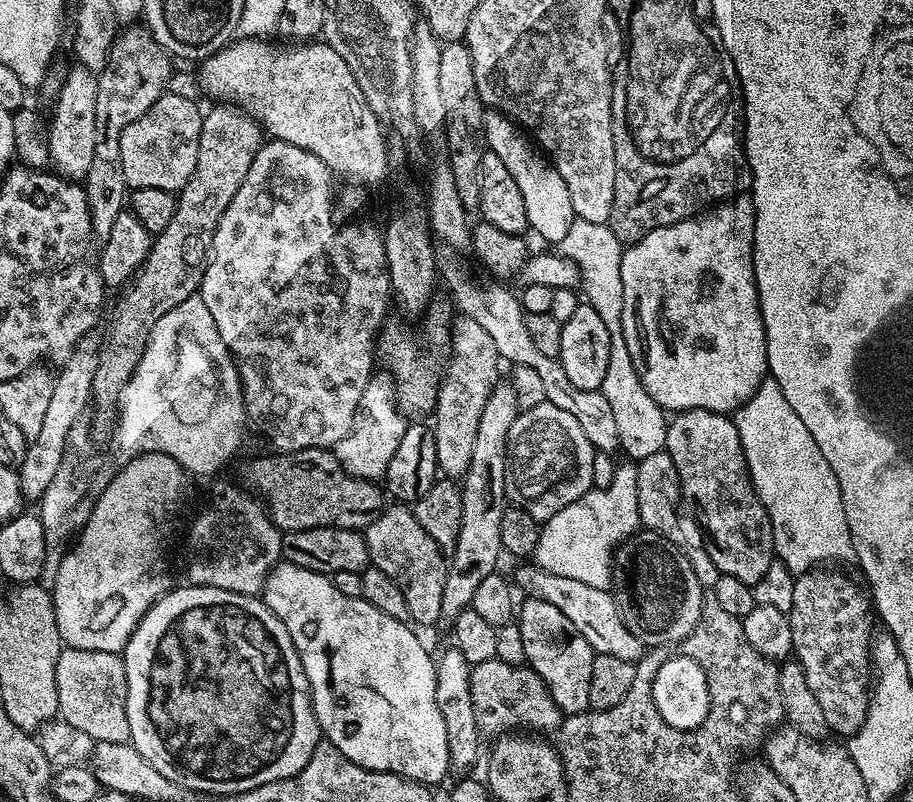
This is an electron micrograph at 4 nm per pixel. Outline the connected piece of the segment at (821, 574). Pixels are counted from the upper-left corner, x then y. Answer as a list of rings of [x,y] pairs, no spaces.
[[[817,566],[801,572],[796,576],[794,582],[794,602],[792,609],[788,612],[788,621],[790,622],[790,630],[792,631],[792,652],[794,659],[800,663],[802,670],[806,674],[806,683],[810,686],[810,690],[814,693],[814,698],[818,698],[818,706],[822,706],[822,715],[826,718],[829,729],[833,733],[844,736],[843,738],[851,738],[856,735],[857,730],[864,725],[865,714],[868,713],[868,697],[870,695],[870,641],[873,639],[872,620],[874,624],[874,608],[870,603],[869,597],[866,595],[865,589],[860,588],[847,576],[844,572],[839,572],[836,566]]]

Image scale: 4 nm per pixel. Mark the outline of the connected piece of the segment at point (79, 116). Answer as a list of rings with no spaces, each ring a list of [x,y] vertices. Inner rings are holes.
[[[72,66],[60,81],[60,90],[54,97],[56,109],[47,125],[48,159],[59,175],[77,182],[83,181],[94,158],[94,102],[96,76],[89,68]]]

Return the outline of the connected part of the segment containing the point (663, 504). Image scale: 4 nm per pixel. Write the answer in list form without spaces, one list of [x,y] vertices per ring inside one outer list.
[[[666,450],[639,460],[636,464],[636,489],[638,490],[638,514],[641,525],[647,531],[657,532],[659,536],[664,536],[674,546],[681,548],[700,585],[706,590],[711,590],[722,573],[718,570],[718,566],[714,566],[710,558],[703,531],[695,523],[684,524],[683,518],[680,517],[680,508],[682,509],[680,479],[674,462]]]

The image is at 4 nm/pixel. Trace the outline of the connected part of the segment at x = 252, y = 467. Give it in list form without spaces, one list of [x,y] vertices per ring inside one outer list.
[[[307,448],[294,453],[277,451],[272,455],[276,456],[260,456],[257,460],[250,461],[244,468],[244,476],[248,479],[246,481],[247,487],[264,501],[268,515],[272,517],[272,521],[275,522],[281,533],[310,530],[311,528],[363,530],[384,513],[386,496],[381,485],[371,480],[359,480],[356,476],[350,475],[336,461],[335,455],[329,449]]]

